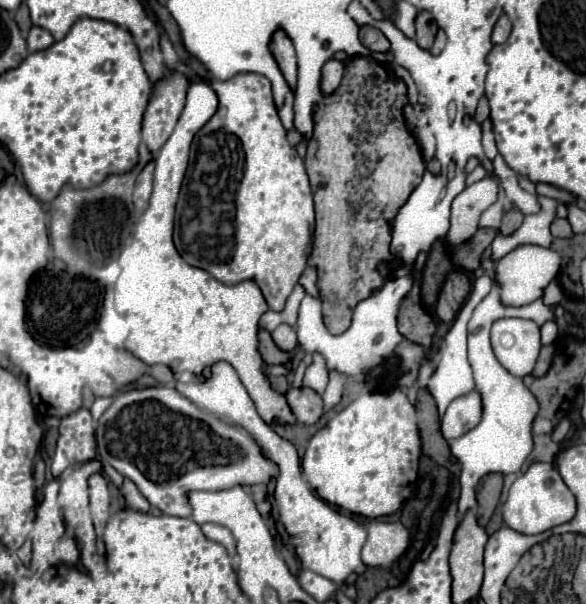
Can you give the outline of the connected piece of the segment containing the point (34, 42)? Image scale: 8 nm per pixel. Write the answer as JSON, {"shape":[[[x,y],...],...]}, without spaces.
{"shape":[[[31,27],[29,35],[27,35],[27,47],[29,47],[29,53],[35,53],[35,51],[43,51],[47,47],[53,45],[53,37],[49,31],[41,29],[41,27]]]}

